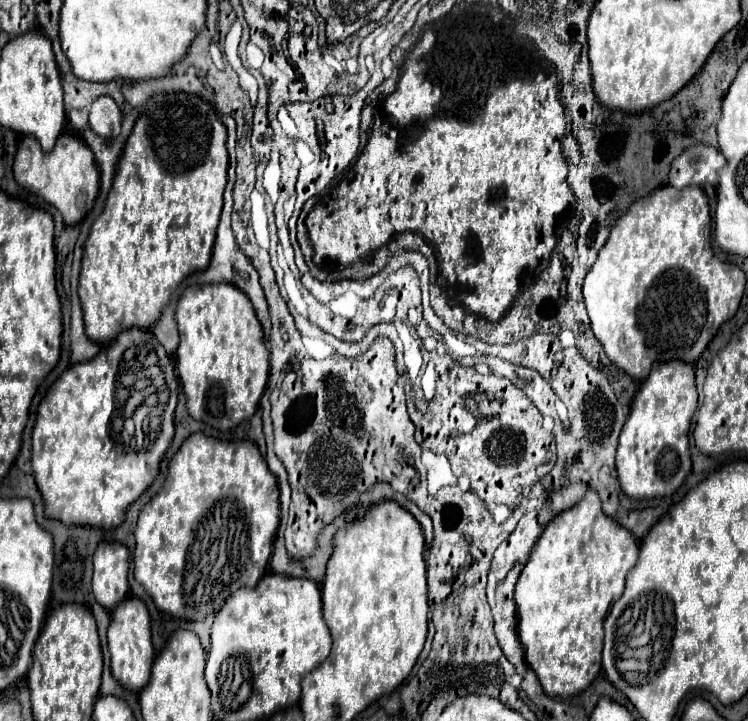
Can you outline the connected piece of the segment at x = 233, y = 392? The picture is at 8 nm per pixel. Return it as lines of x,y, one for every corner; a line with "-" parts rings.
232,284
190,286
178,302
176,322
180,330
176,370
190,416
222,432
252,418
268,382
270,352
248,296

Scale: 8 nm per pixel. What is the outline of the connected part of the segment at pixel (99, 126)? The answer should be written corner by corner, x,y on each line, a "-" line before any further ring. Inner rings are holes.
100,96
90,106
90,128
104,138
114,138
122,128
122,112
110,96

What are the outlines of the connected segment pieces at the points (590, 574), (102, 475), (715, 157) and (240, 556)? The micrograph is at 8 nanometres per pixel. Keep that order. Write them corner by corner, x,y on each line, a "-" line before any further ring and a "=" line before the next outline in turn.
588,490
574,508
558,514
546,526
516,582
514,600
518,612
518,638
524,648
526,662
536,672
548,696
574,696
584,692
598,676
602,668
600,652
604,620
612,604
622,596
626,574
636,564
636,560
638,542
626,528
602,512
602,502
594,490
=
128,328
128,330
120,332
116,342
110,344
108,348
102,348
92,360
72,364
68,370
64,370
64,374
52,384
52,388
42,398
42,402
38,406
38,420
36,420
34,434
32,434
32,470
34,470
38,490
42,492
42,498
44,498
44,516
60,520
66,526
96,526
96,528
104,528
104,530
120,526
124,516
126,516
128,506
134,500
138,500
144,494
144,490
158,476
160,462
162,462
168,446
172,444
172,438
174,438
174,410
176,410
178,390
180,390
180,382
176,378
172,360
164,352
162,344
152,336
152,332
142,330
142,328
=
692,146
672,160
668,184
674,188
718,184
718,174
726,166
726,158
712,146
=
196,432
184,440
170,460
162,490
150,500
134,530
134,576
152,596
160,612
184,620
202,620
218,612
224,600
242,586
254,586
264,576
274,534
280,524
276,478
270,474
254,442
220,442

